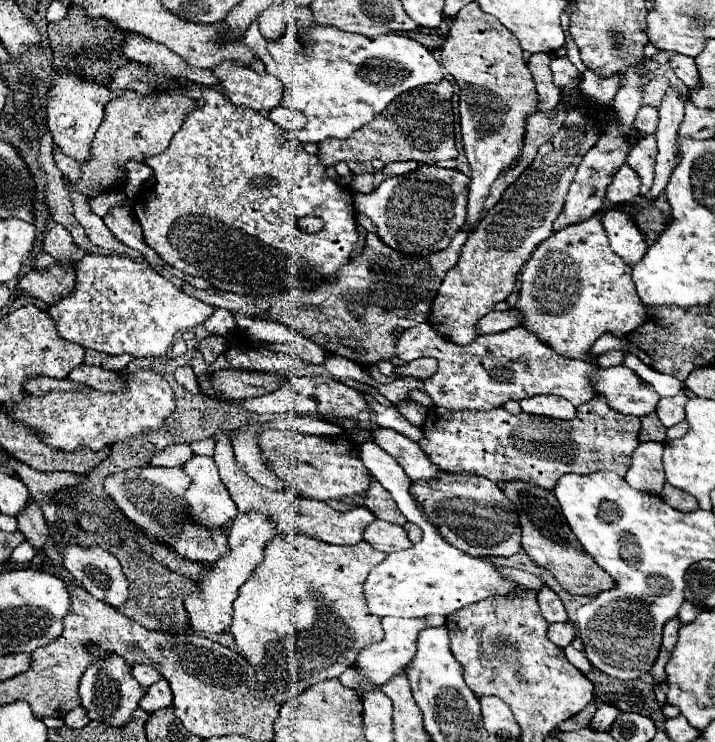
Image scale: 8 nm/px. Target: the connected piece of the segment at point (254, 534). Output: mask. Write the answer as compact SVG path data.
M246 512L246 514L236 516L228 534L230 550L218 562L212 562L210 568L202 574L202 580L198 584L198 594L190 594L184 598L184 606L188 610L194 630L224 632L230 628L232 602L238 594L238 588L248 580L256 564L260 564L260 560L264 558L266 542L270 542L274 536L276 536L276 530L272 528L272 520L268 520L268 516L260 516L258 512Z

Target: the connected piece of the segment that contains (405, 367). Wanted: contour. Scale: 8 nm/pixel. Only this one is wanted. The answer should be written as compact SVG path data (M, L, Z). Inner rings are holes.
M420 358L420 360L412 360L412 362L404 362L400 366L394 366L394 376L414 376L414 378L430 378L436 372L438 364L432 358L432 362L428 362L428 358Z

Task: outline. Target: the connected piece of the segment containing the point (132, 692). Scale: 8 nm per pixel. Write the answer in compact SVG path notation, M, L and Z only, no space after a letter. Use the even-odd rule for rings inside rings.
M112 652L94 656L92 664L86 668L80 680L82 706L88 710L88 716L92 720L100 720L106 726L124 726L130 720L130 714L138 708L142 696L144 692L132 674L132 666L122 656L112 656Z

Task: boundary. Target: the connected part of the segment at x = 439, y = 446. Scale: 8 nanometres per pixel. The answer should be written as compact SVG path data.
M594 396L590 402L578 406L578 416L574 420L556 420L526 412L512 416L504 408L496 408L492 412L450 412L446 408L432 406L424 422L426 438L420 442L420 448L444 472L476 474L496 484L520 480L544 490L554 490L556 480L570 472L590 474L596 470L608 470L624 476L630 466L630 454L638 444L638 430L640 430L640 418L616 412L614 408L608 406L608 400L604 400L604 396Z

